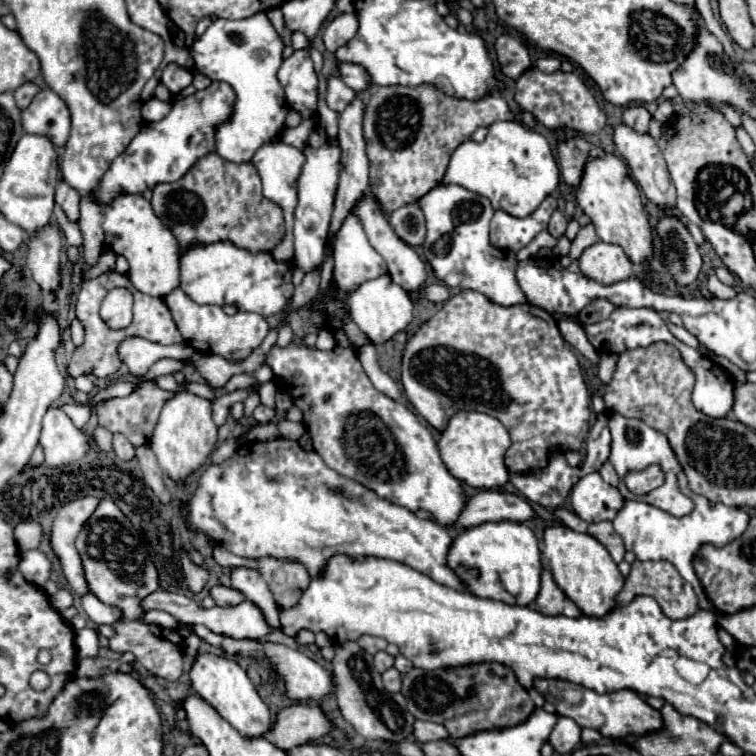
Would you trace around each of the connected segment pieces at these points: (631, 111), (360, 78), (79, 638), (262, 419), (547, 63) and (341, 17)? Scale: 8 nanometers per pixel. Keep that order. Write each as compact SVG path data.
M634 105L634 107L628 107L622 115L622 121L626 125L630 125L634 131L638 133L648 133L648 125L650 125L650 119L652 115L648 113L648 109L640 107L640 105Z
M336 61L336 65L338 65L338 73L340 73L342 81L346 85L350 85L356 93L362 93L370 87L370 77L366 75L366 71L360 65L344 63L344 61Z
M80 629L74 633L74 643L78 657L96 657L98 655L98 633L94 629Z
M258 405L254 409L254 419L258 423L270 423L270 421L274 421L274 417L276 417L276 411L270 409L270 407L266 407L266 405Z
M546 57L546 59L538 59L536 67L544 73L554 73L554 71L560 69L560 61L556 57Z
M338 13L322 31L322 39L328 51L336 51L344 43L348 43L358 31L358 19L354 13Z

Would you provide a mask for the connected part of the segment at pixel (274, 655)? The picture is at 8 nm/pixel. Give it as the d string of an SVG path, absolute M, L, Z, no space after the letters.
M194 625L192 631L194 631L200 639L206 639L208 643L224 649L228 655L240 653L240 655L254 655L254 657L260 657L260 659L268 657L268 659L272 661L272 665L276 667L276 671L286 679L286 693L288 693L290 699L316 699L316 701L320 701L320 699L324 699L324 697L330 693L330 689L332 689L328 671L326 671L320 663L316 663L314 659L302 655L302 653L296 651L296 649L290 649L290 647L286 647L286 645L274 645L274 643L258 643L258 641L250 641L250 639L236 641L236 639L220 637L220 635L208 631L204 625Z

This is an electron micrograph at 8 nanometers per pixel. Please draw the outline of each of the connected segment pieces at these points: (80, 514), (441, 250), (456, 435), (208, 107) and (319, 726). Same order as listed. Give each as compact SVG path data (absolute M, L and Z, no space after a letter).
M80 497L76 501L66 503L56 513L54 527L50 533L50 545L62 565L62 573L70 589L80 597L88 593L88 585L84 581L84 569L82 569L80 555L74 547L74 539L82 529L82 525L88 521L88 517L94 513L96 505L98 505L96 497Z
M440 183L426 197L418 201L426 217L426 241L422 253L426 263L432 267L434 275L452 289L474 289L496 305L518 305L526 297L516 281L518 259L506 257L488 241L488 223L494 215L490 201L478 193L472 193L460 185Z
M474 411L456 413L450 419L448 427L442 431L438 449L440 449L442 461L446 463L448 471L470 487L500 489L510 479L508 469L504 465L506 449L510 449L510 435L498 419L486 413L474 413Z
M214 81L208 89L176 99L170 113L158 123L146 123L104 173L100 185L92 191L100 203L110 203L118 193L142 193L158 183L178 181L200 157L214 151L214 127L228 119L234 105L234 89L228 83Z
M298 703L280 709L270 733L264 733L262 737L272 745L278 745L278 749L288 751L296 745L316 741L332 729L334 723L324 715L320 705Z

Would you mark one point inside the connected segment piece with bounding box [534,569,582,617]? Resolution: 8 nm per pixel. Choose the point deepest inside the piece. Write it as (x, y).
(551, 601)

